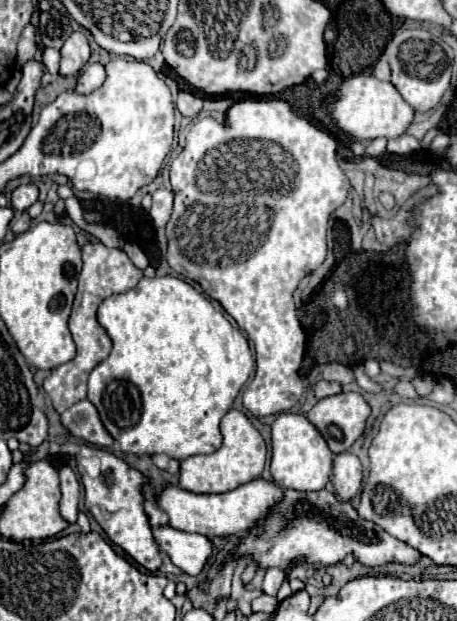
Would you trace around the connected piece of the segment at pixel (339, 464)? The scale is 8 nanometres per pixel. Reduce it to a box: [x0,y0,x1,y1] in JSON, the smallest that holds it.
[333,453,363,501]

